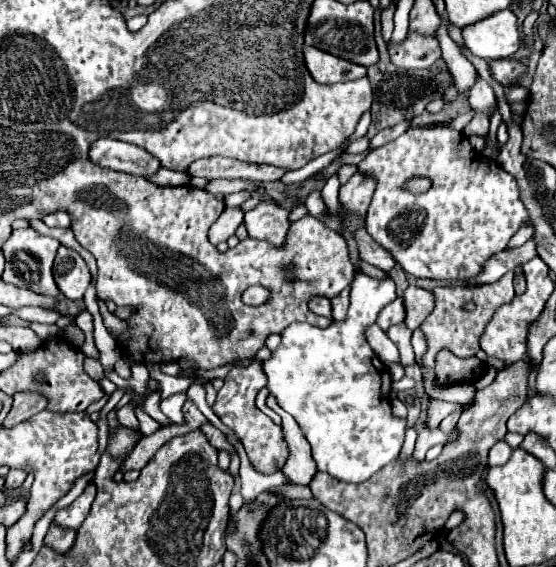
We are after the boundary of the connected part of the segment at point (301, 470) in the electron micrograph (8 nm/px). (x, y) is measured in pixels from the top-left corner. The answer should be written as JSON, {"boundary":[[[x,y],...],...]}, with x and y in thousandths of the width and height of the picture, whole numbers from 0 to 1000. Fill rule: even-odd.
{"boundary":[[[489,695],[482,698],[478,713],[507,734],[507,762],[511,762],[511,776],[522,794],[522,804],[518,804],[507,832],[514,836],[522,854],[554,854],[561,847],[561,840],[572,832],[568,818],[561,811],[561,801],[558,801],[554,776],[543,769],[543,758],[540,758],[536,744],[529,741],[529,734],[522,734],[514,723],[507,723]]]}

